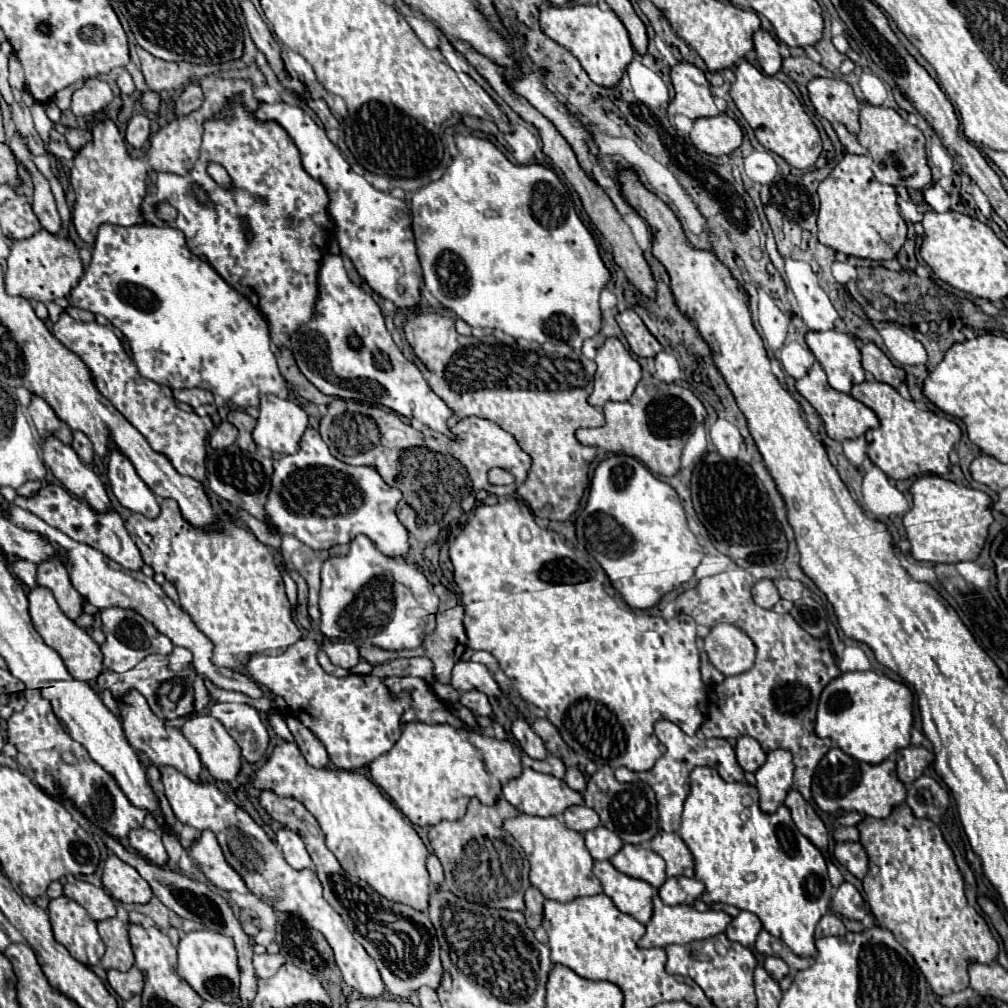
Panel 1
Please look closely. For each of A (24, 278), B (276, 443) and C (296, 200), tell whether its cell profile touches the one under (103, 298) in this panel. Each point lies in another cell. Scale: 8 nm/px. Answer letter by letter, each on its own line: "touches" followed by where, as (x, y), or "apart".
A: touches (76, 284)
B: touches (271, 393)
C: touches (245, 296)

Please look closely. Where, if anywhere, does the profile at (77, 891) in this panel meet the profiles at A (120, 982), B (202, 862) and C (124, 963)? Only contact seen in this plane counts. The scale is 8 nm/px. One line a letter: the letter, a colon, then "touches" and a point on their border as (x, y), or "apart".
A: apart
B: apart
C: touches (106, 919)

